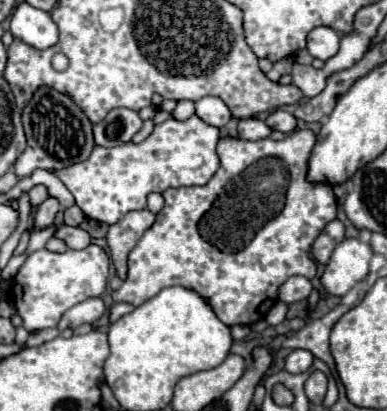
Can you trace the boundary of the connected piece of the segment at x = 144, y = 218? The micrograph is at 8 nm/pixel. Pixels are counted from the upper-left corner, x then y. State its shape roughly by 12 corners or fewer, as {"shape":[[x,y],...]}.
{"shape":[[150,210],[128,212],[110,226],[112,262],[122,280],[126,260],[154,224]]}

